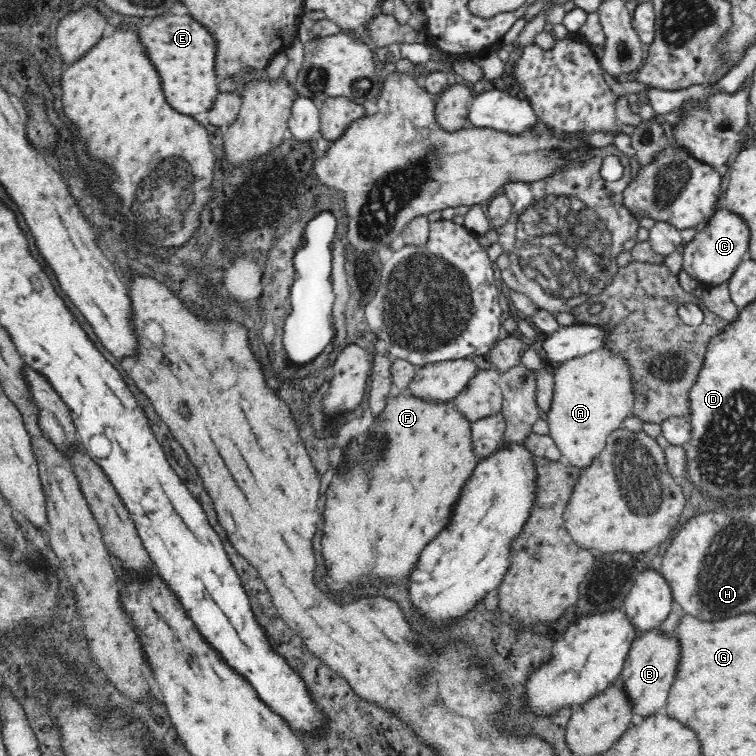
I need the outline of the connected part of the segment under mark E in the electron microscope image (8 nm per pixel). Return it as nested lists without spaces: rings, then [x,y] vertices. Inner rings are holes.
[[[158,15],[150,24],[139,28],[138,37],[160,73],[166,101],[180,113],[195,116],[212,108],[218,96],[216,75],[216,40],[192,15]]]

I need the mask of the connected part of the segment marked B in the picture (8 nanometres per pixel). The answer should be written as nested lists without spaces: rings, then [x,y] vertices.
[[[658,628],[642,631],[630,646],[626,662],[623,664],[620,677],[616,680],[618,687],[626,691],[632,703],[632,716],[637,720],[655,715],[665,714],[668,706],[668,694],[676,680],[678,664],[682,658],[680,641],[676,637],[662,633]]]

